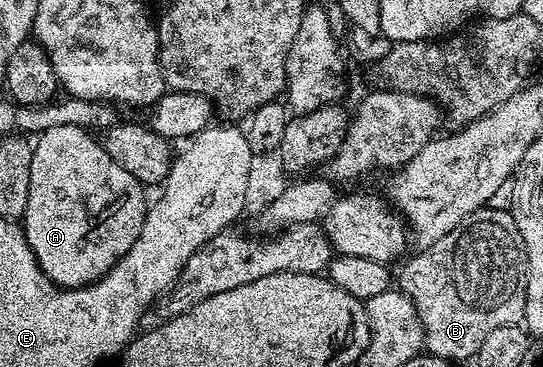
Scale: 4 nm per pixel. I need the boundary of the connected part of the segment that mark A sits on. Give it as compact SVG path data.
M78 126L44 130L32 147L30 192L23 217L27 244L31 246L39 268L43 268L53 285L72 288L98 282L125 255L131 244L135 244L147 209L146 187L135 180L131 172L119 168L90 131Z

